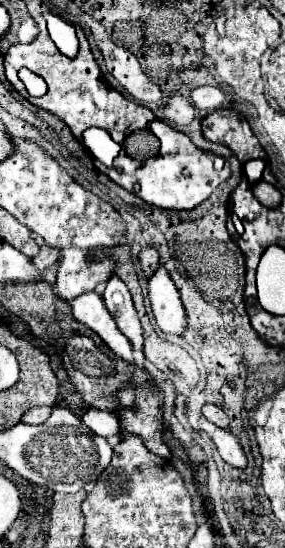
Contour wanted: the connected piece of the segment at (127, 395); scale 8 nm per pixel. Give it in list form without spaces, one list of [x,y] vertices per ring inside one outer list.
[[[130,386],[130,388],[122,388],[122,390],[116,394],[116,400],[118,400],[120,406],[130,408],[130,406],[134,406],[134,396],[136,396],[136,390]]]

